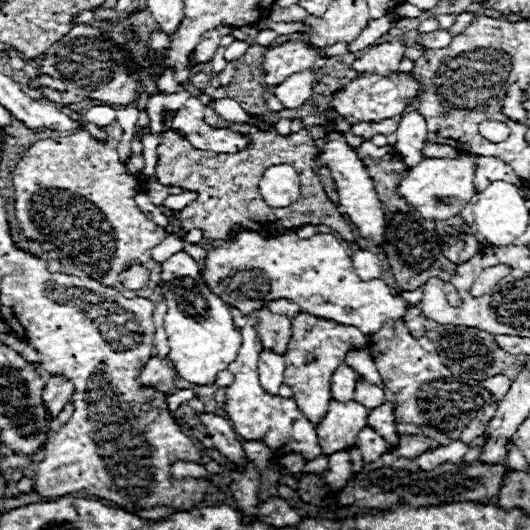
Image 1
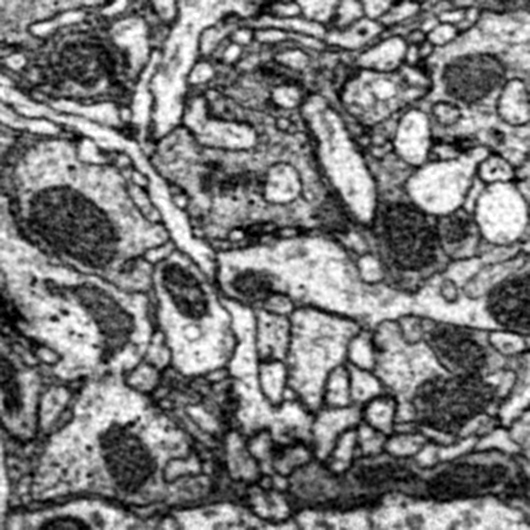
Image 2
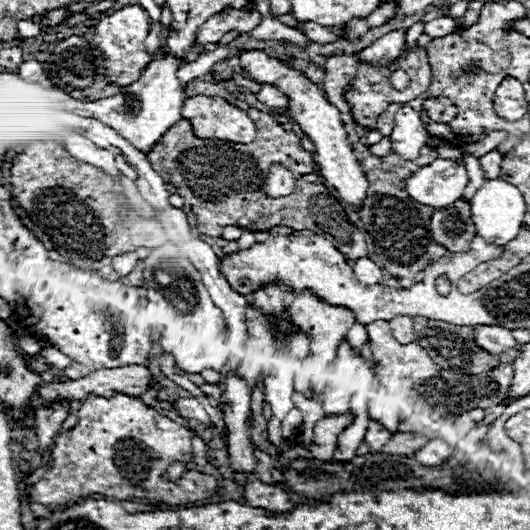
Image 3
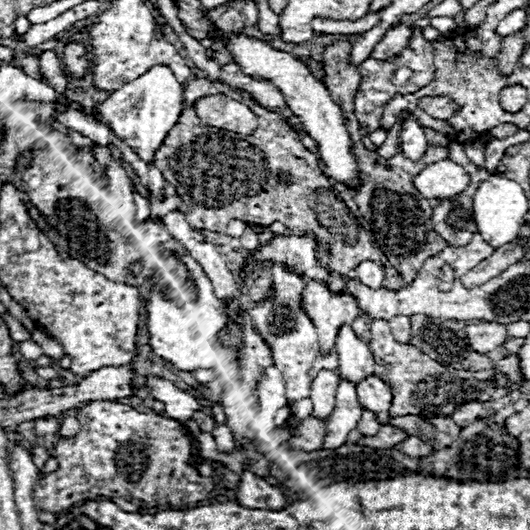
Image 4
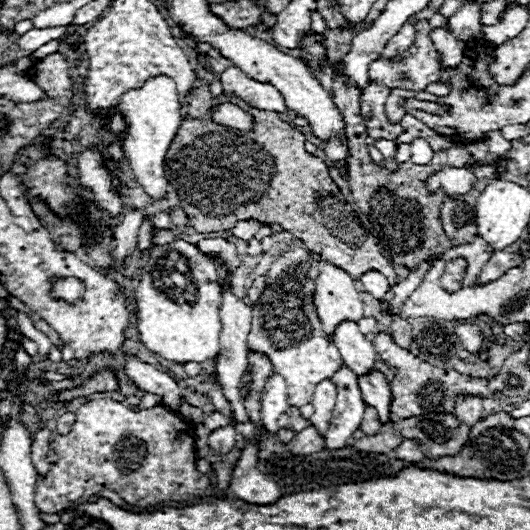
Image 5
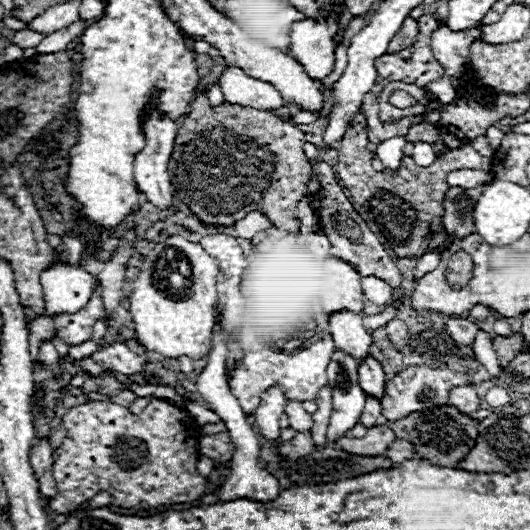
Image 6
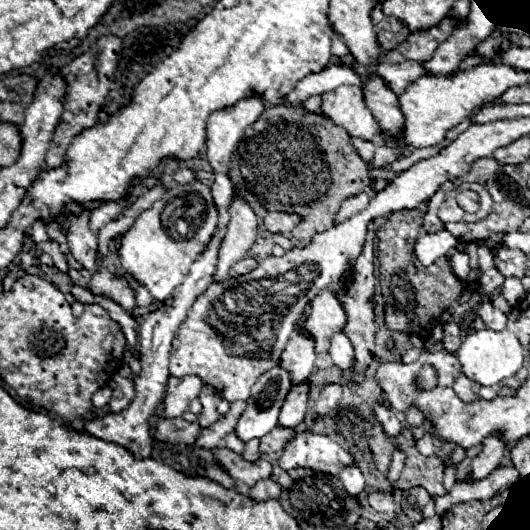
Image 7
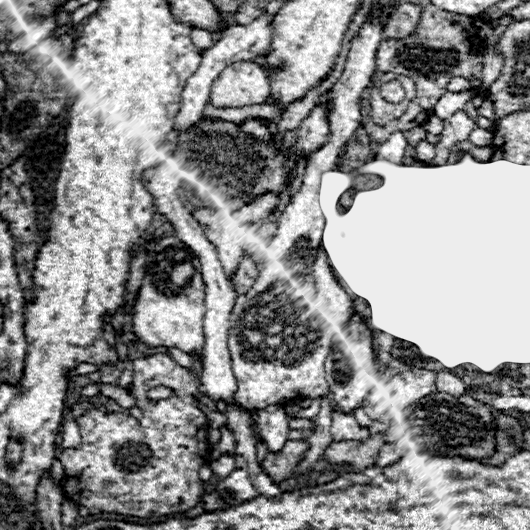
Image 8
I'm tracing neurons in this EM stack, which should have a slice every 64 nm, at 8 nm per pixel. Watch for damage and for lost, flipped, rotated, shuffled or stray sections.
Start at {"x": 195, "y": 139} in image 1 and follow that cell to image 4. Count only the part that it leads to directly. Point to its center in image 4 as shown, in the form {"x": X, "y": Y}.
{"x": 217, "y": 111}

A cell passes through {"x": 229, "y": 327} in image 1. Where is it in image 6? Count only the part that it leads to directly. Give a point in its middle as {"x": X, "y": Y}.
{"x": 173, "y": 313}

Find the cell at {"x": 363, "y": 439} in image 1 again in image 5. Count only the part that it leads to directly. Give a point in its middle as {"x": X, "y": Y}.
{"x": 370, "y": 425}

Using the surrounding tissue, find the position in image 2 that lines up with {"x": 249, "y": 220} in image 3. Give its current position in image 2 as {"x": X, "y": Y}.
{"x": 254, "y": 222}

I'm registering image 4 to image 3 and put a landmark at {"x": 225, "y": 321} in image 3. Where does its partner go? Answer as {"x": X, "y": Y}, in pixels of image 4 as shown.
{"x": 227, "y": 318}

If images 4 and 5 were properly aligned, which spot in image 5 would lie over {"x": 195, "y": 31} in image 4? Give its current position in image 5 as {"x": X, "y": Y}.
{"x": 198, "y": 35}

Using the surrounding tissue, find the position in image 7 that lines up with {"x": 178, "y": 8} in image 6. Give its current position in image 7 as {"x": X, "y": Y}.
{"x": 339, "y": 4}

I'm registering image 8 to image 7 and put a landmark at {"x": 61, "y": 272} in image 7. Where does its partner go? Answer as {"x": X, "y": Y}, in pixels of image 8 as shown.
{"x": 104, "y": 390}

